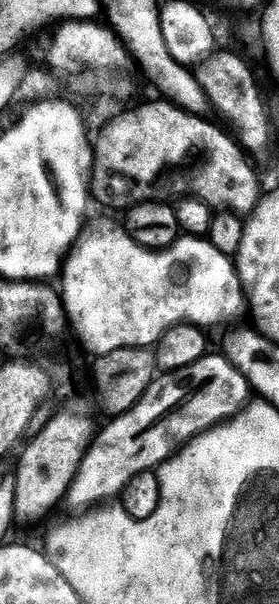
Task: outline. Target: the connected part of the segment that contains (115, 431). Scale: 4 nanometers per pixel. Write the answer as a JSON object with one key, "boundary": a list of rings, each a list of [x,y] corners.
{"boundary":[[[209,353],[186,369],[157,374],[145,395],[93,439],[66,503],[76,507],[72,509],[92,509],[115,500],[134,477],[156,471],[194,436],[233,419],[249,402],[246,377],[222,353]]]}

